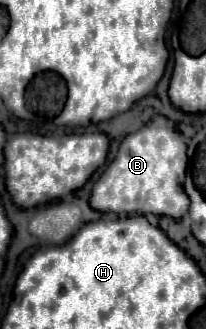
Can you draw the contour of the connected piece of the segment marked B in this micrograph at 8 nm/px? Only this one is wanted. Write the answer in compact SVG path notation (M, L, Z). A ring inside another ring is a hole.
M155 116L145 128L129 134L117 152L117 158L109 164L109 168L95 182L89 204L93 210L103 214L155 214L167 218L183 218L189 208L189 198L181 190L181 182L185 180L187 154L185 142L175 128L167 126L169 122L163 116ZM187 206L187 208L185 208Z

